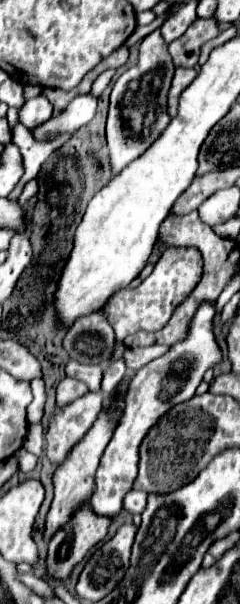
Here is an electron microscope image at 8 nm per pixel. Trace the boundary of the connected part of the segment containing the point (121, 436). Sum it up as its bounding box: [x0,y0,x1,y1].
[92,335,218,517]

